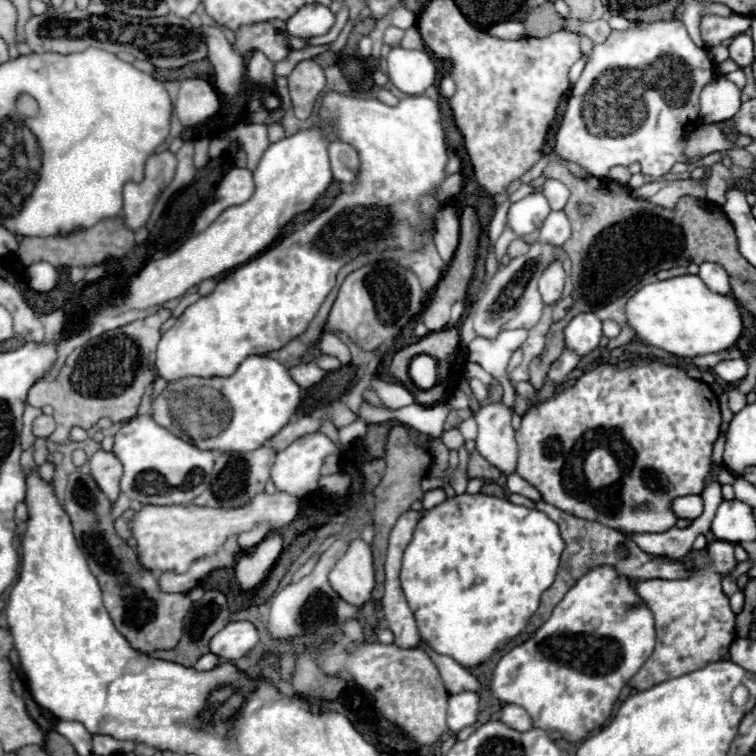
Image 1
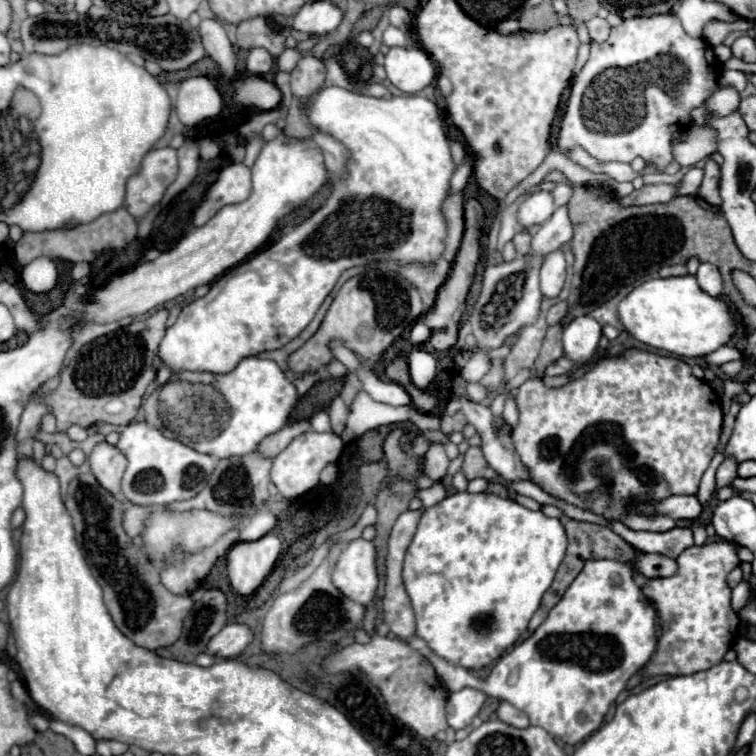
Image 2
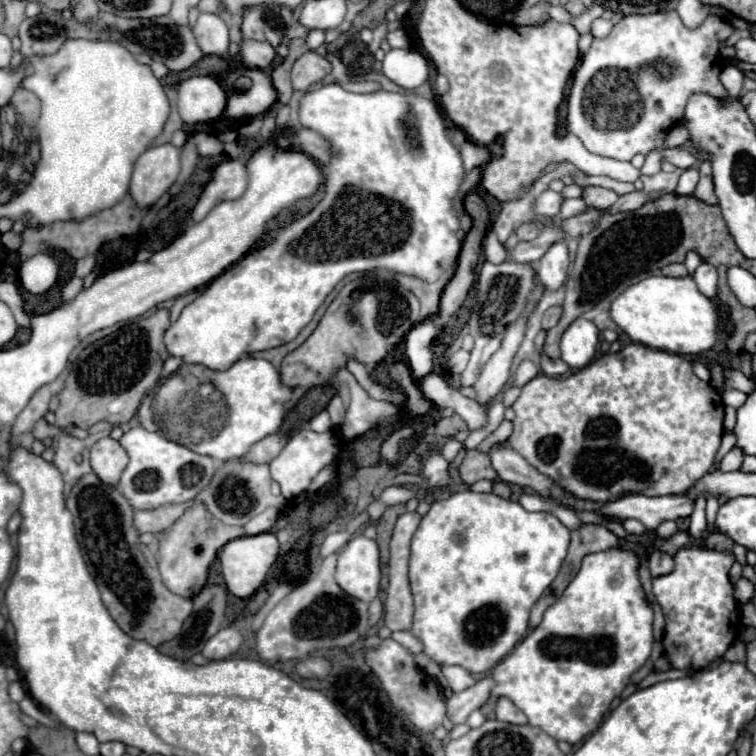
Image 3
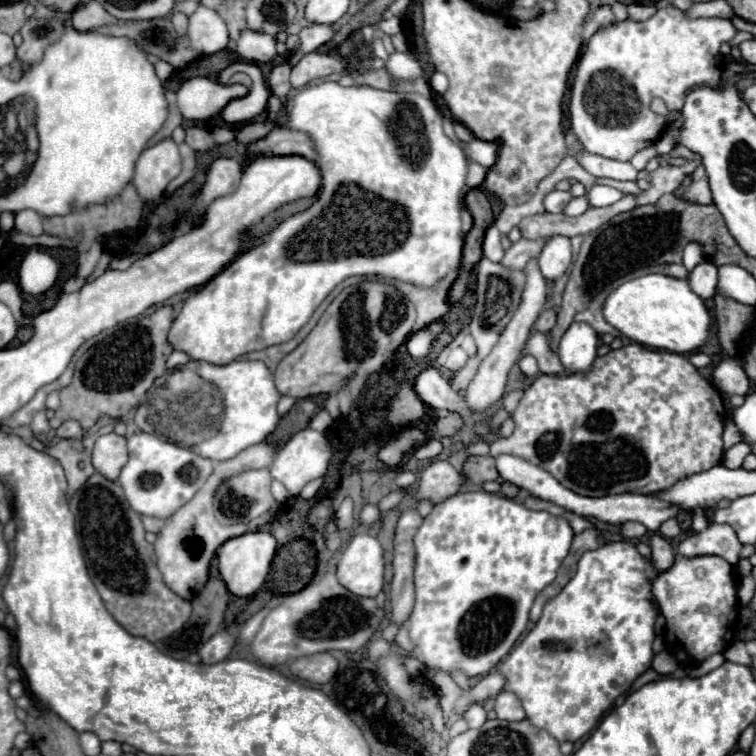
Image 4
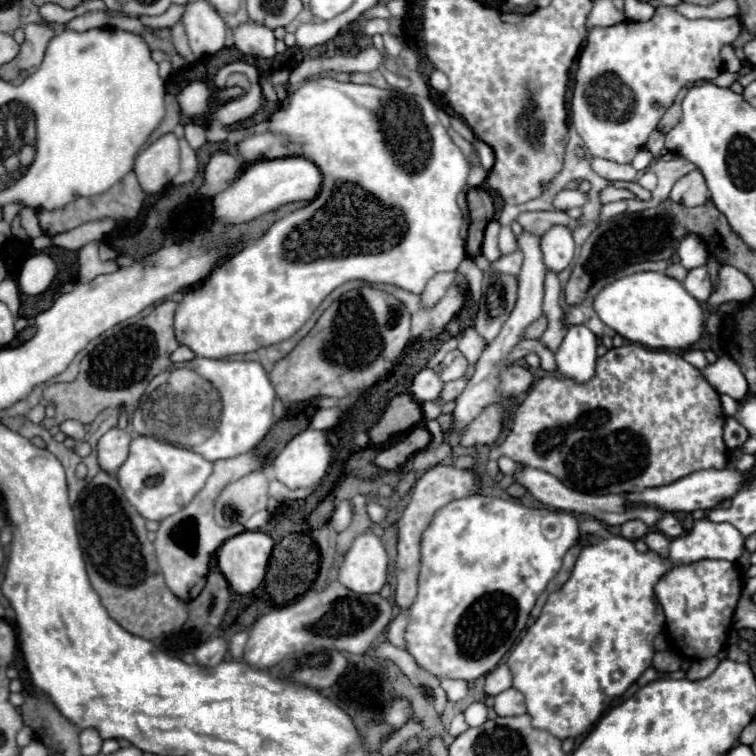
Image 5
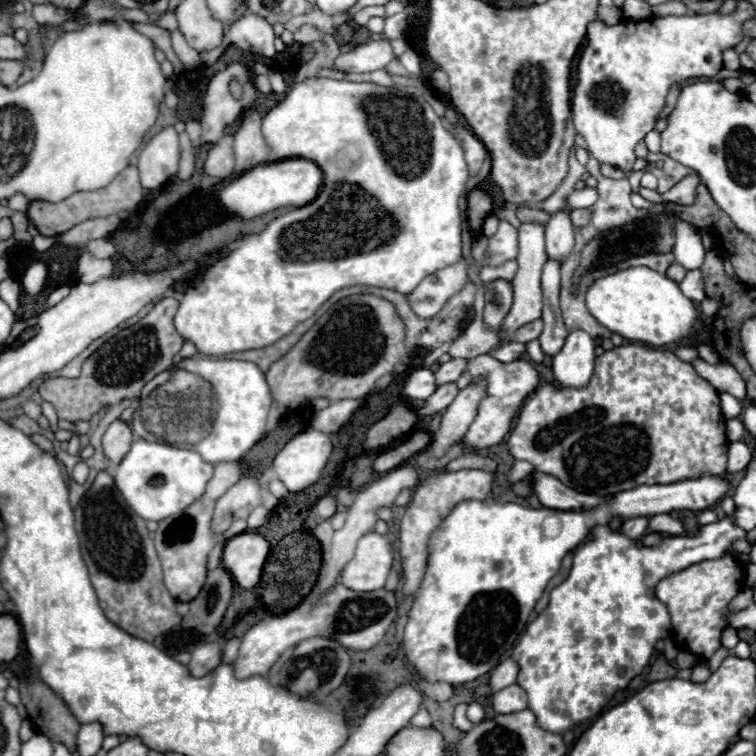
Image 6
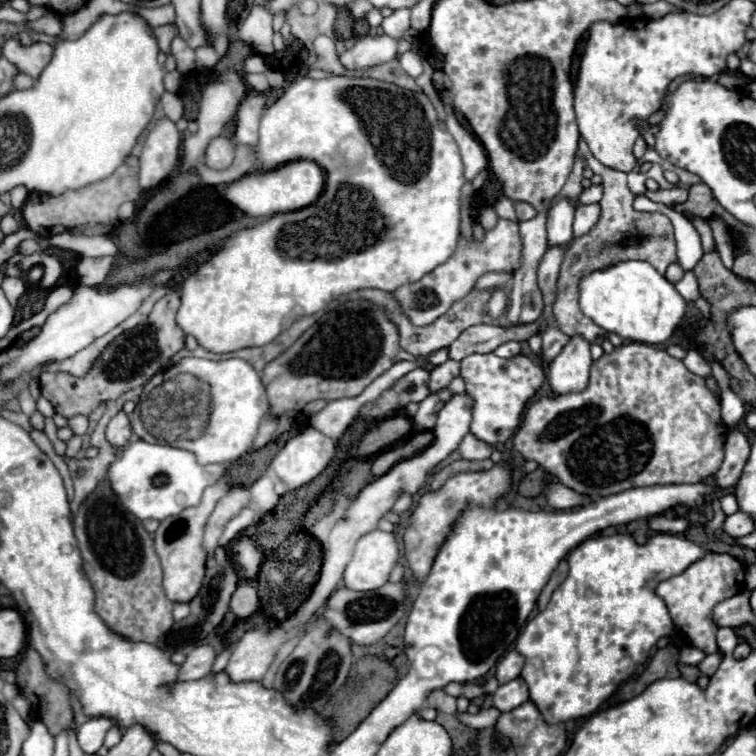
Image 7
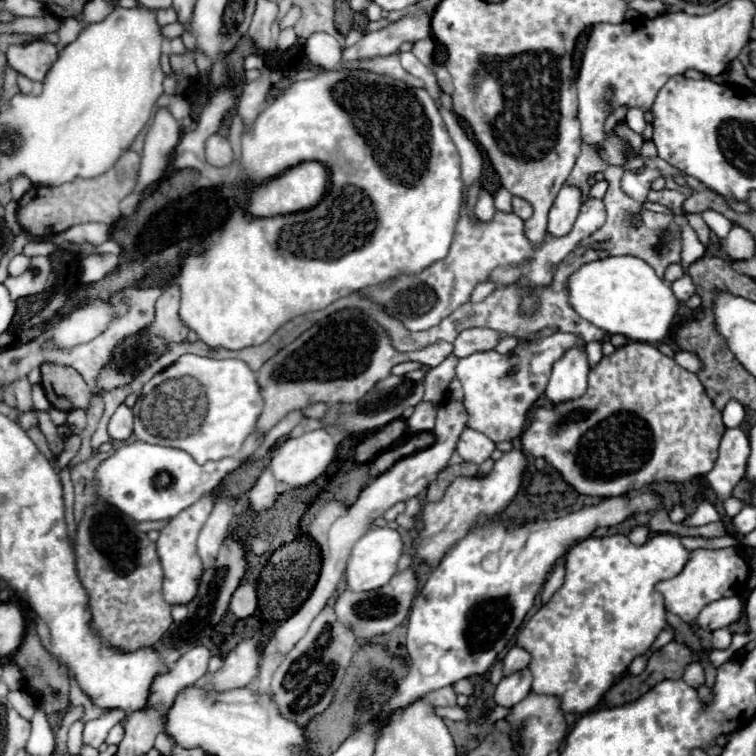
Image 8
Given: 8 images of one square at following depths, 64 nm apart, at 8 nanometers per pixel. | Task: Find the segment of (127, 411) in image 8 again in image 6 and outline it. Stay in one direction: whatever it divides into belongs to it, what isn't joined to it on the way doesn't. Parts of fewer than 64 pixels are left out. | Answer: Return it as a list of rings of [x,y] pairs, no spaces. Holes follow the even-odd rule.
[[[114,420],[110,426],[108,426],[108,430],[106,430],[106,434],[104,434],[104,440],[102,440],[102,444],[104,444],[104,454],[110,458],[110,462],[116,466],[124,456],[126,456],[126,452],[130,450],[130,444],[132,444],[132,430],[130,430],[130,426],[124,422],[124,420]]]

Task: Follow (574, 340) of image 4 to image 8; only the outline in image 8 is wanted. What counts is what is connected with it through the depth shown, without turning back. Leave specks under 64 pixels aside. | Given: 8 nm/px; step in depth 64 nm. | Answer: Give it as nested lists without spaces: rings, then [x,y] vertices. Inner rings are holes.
[[[580,348],[568,350],[552,368],[552,376],[546,388],[548,400],[556,406],[566,400],[576,400],[586,392],[588,386],[588,358]]]

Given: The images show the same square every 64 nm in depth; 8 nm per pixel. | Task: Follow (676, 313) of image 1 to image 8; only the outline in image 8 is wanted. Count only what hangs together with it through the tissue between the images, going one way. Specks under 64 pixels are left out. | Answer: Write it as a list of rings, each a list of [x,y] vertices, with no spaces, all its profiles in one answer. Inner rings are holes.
[[[606,256],[582,264],[570,274],[566,288],[570,306],[590,324],[606,330],[608,334],[622,334],[628,340],[652,344],[668,336],[672,318],[680,304],[670,284],[660,280],[650,264],[634,256]]]

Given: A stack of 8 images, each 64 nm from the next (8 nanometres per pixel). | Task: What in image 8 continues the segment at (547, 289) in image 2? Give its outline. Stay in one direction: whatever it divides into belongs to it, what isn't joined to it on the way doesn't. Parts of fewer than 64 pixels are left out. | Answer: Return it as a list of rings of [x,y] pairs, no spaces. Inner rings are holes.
[[[564,184],[548,214],[548,232],[552,236],[566,236],[582,206],[582,192],[574,184]]]

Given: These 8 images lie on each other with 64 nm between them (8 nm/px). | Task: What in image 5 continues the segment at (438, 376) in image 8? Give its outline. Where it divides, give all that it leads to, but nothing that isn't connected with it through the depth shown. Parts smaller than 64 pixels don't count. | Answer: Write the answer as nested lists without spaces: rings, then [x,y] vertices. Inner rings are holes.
[[[458,356],[458,358],[454,358],[454,362],[452,362],[452,364],[444,366],[444,368],[440,370],[440,374],[438,374],[438,376],[440,376],[440,380],[442,380],[442,382],[458,380],[458,378],[462,378],[462,376],[464,376],[466,368],[468,368],[468,360],[466,360],[464,356]]]

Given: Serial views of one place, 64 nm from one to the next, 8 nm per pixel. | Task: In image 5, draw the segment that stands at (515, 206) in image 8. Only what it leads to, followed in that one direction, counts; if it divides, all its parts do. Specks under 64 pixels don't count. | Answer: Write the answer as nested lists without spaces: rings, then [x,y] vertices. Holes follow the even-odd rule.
[[[558,210],[556,212],[522,212],[518,216],[518,222],[522,224],[524,230],[528,230],[536,236],[542,236],[554,224],[564,224],[570,230],[574,230],[580,224],[580,220],[572,220],[572,218],[568,218],[566,212],[558,212]]]

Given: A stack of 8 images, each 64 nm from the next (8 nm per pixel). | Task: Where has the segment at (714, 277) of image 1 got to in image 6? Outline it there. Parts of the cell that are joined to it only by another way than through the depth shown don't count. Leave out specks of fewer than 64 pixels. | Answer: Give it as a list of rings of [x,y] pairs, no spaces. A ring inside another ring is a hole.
[[[690,270],[690,272],[686,274],[686,278],[684,278],[678,286],[680,286],[682,294],[684,294],[686,298],[690,298],[694,304],[700,304],[700,302],[706,298],[700,270]]]

